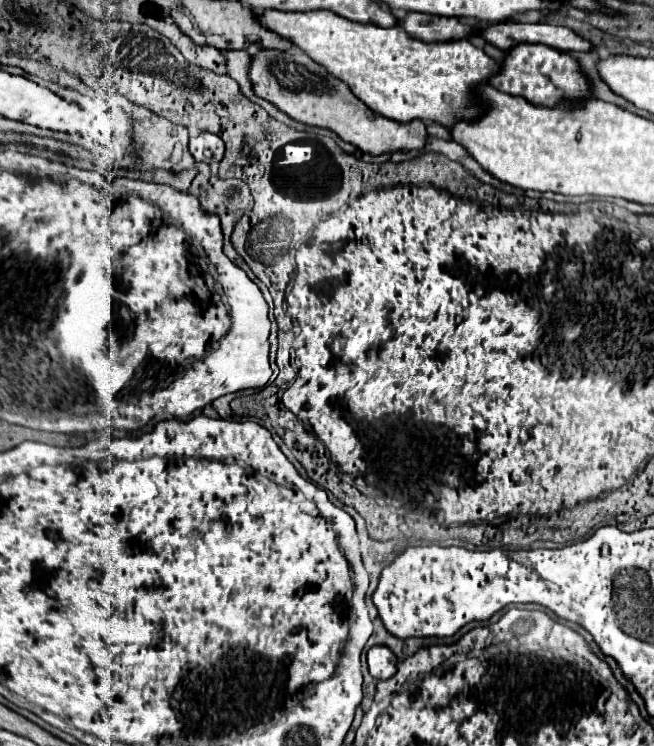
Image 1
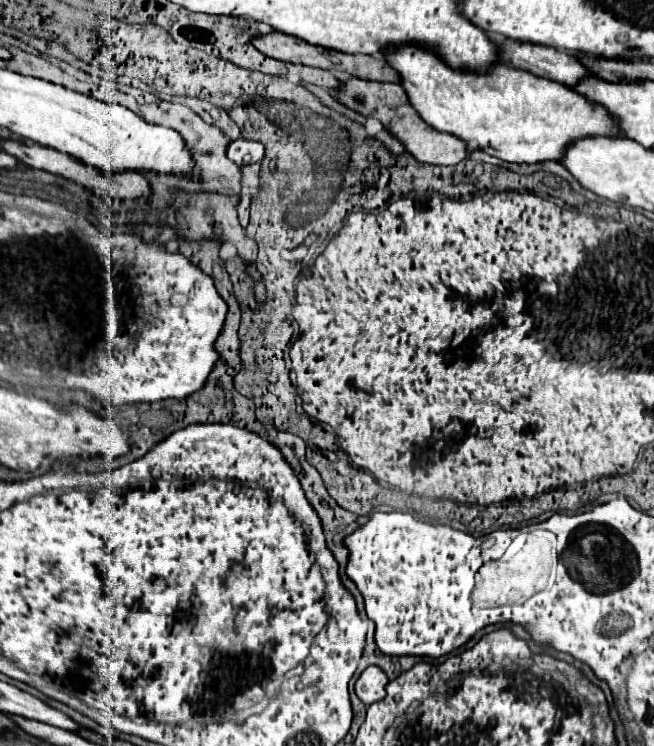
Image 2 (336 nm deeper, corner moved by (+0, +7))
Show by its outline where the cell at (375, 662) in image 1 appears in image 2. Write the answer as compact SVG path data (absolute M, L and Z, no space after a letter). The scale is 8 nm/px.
M368 667L356 681L356 695L364 705L372 705L386 695L388 677L378 667Z

